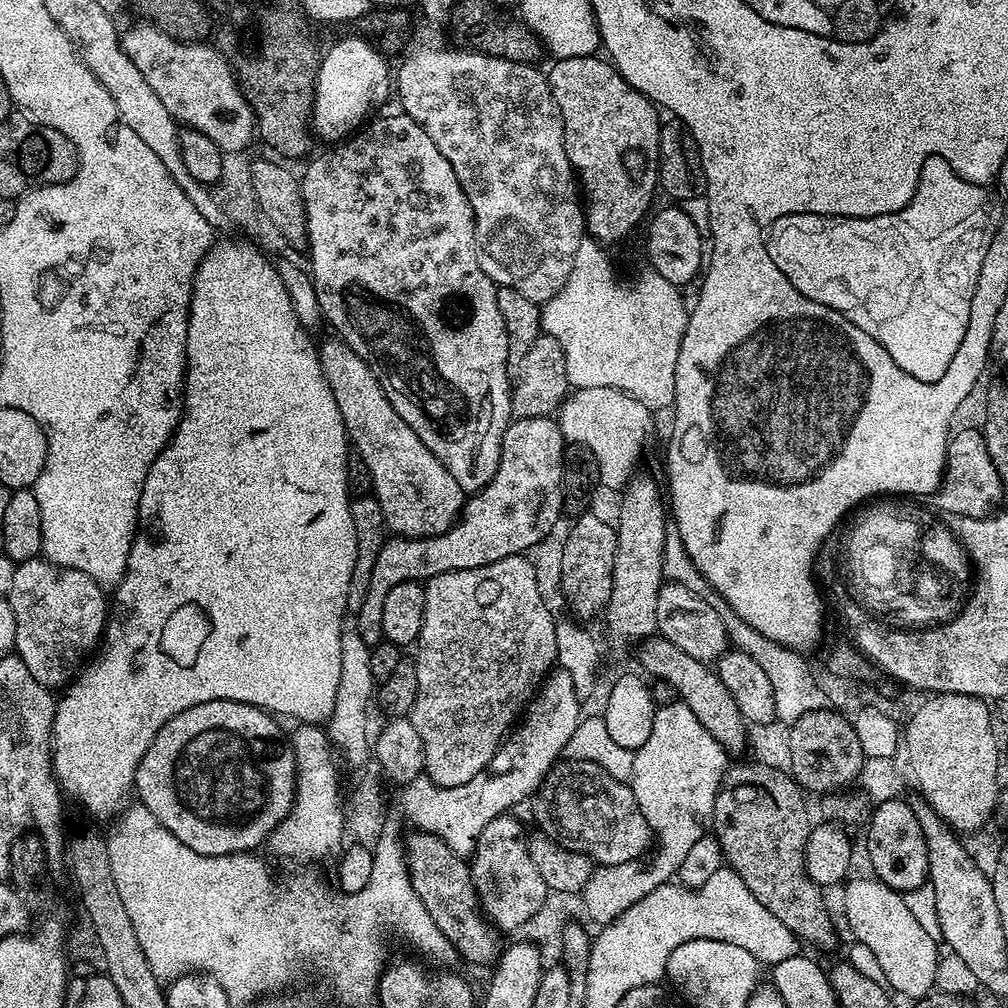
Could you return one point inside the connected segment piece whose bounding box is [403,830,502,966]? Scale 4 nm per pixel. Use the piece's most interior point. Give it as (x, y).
(442, 879)

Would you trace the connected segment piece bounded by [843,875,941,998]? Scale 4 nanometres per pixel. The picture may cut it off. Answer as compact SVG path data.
M871 875L868 876L860 876L857 880L849 879L843 885L843 888L845 887L844 916L848 919L848 928L856 935L857 942L876 959L881 972L879 975L893 993L901 992L904 996L912 996L911 998L927 996L933 991L936 982L936 967L941 958L941 953L936 952L937 937L929 929L923 928L915 920L914 914L910 914L910 906L906 906L901 893L894 891L893 888Z

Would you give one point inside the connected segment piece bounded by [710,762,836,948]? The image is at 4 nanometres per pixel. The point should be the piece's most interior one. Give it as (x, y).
(761, 824)

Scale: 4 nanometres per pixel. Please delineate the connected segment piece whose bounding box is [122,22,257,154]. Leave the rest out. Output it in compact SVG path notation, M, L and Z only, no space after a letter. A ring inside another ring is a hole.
M136 22L128 33L122 36L123 48L129 60L138 66L139 73L146 78L146 83L158 94L162 100L162 105L167 108L174 120L183 125L184 128L193 128L210 138L219 146L221 152L231 154L240 152L248 143L252 136L257 135L256 115L252 113L252 108L248 104L248 99L244 96L244 91L236 83L235 75L231 64L224 59L223 55L215 47L207 48L209 45L204 42L188 44L185 40L175 40L167 36L160 28L147 22Z

